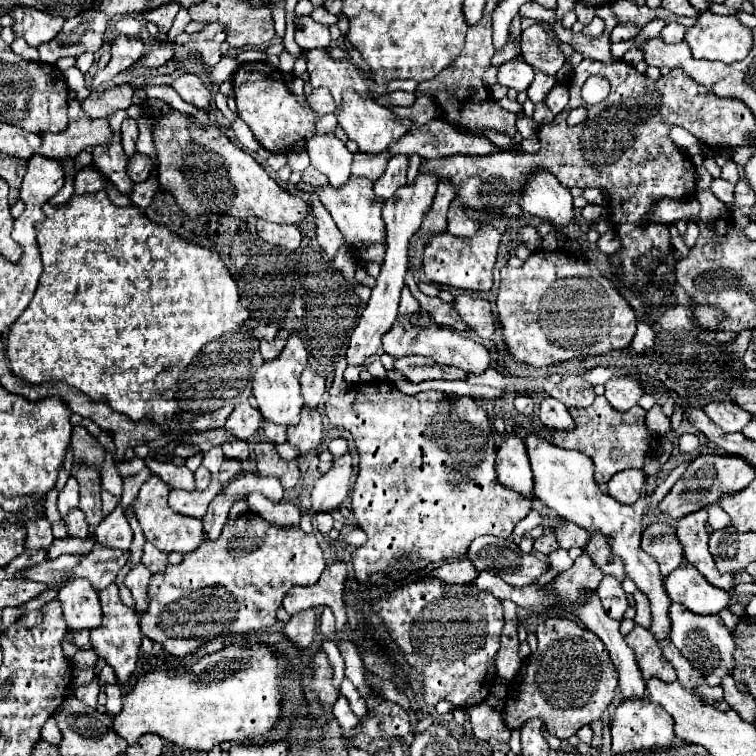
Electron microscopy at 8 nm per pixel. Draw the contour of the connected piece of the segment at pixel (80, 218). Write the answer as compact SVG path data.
M105 191L87 193L87 195L73 195L65 205L51 207L45 205L45 221L35 223L37 231L37 245L43 261L43 273L37 285L37 291L27 305L27 309L15 319L9 327L5 351L11 365L11 371L27 385L47 383L47 381L63 381L79 391L85 391L87 397L111 405L115 411L123 411L135 423L151 421L157 425L167 437L183 437L193 433L205 433L211 429L223 427L227 415L233 411L237 403L243 403L251 395L251 379L255 371L261 367L263 357L259 351L259 339L243 325L249 319L249 311L239 303L237 283L233 281L231 273L223 265L217 253L211 253L205 247L199 247L191 241L181 239L179 235L171 233L163 225L151 223L141 209L137 207L115 207Z

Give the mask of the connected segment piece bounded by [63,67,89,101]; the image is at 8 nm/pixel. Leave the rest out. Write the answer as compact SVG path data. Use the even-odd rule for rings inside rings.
M71 67L63 75L65 75L65 81L67 81L69 89L77 91L77 99L83 101L89 95L89 89L85 87L85 75L79 71L79 67Z

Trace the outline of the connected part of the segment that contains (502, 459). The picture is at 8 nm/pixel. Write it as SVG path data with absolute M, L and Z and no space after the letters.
M515 435L507 437L499 451L495 461L495 473L497 481L521 495L533 493L533 479L531 479L531 465L527 463L527 451L523 451L523 441Z

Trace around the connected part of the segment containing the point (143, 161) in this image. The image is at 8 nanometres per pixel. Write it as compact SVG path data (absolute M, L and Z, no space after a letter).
M135 153L133 157L129 157L127 173L129 173L129 177L131 177L135 183L141 183L141 181L145 181L145 179L149 177L151 167L153 167L153 163L151 163L151 159L149 159L147 155Z

